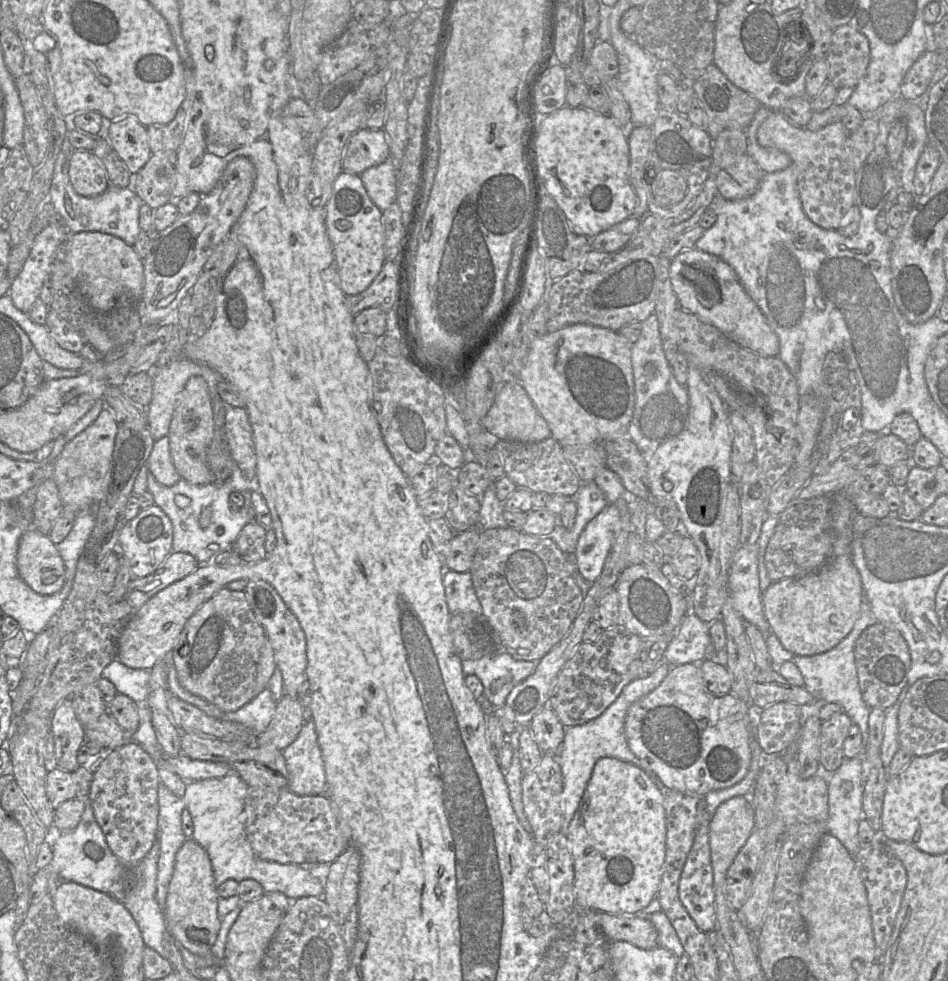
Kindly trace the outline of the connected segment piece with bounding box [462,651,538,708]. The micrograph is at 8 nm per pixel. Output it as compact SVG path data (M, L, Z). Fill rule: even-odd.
M505 651L497 654L486 655L478 660L462 661L462 669L465 676L475 675L483 684L483 696L494 708L505 705L507 696L520 682L530 676L538 664L538 661L518 661ZM505 678L506 683L500 691L493 694L491 684L493 681Z

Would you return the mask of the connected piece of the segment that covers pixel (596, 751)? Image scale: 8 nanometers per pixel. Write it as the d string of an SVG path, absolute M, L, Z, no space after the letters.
M665 661L662 662L648 677L630 681L623 688L617 699L600 716L584 724L565 729L564 740L558 751L558 761L563 777L561 832L566 834L566 836L570 822L579 808L584 791L591 778L593 768L602 757L617 758L638 766L648 775L662 794L667 793L669 788L663 784L659 776L650 768L648 763L641 761L629 748L624 724L628 708L634 702L656 689L665 679L671 667Z

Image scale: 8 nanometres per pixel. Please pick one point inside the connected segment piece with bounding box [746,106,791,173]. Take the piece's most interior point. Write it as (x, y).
(769, 160)

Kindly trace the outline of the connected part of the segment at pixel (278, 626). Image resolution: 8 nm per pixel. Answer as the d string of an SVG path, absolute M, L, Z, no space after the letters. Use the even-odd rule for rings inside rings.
M249 581L244 592L250 608L273 648L276 668L282 674L284 696L297 697L301 686L307 681L306 637L298 620L287 608L274 587L266 581Z

